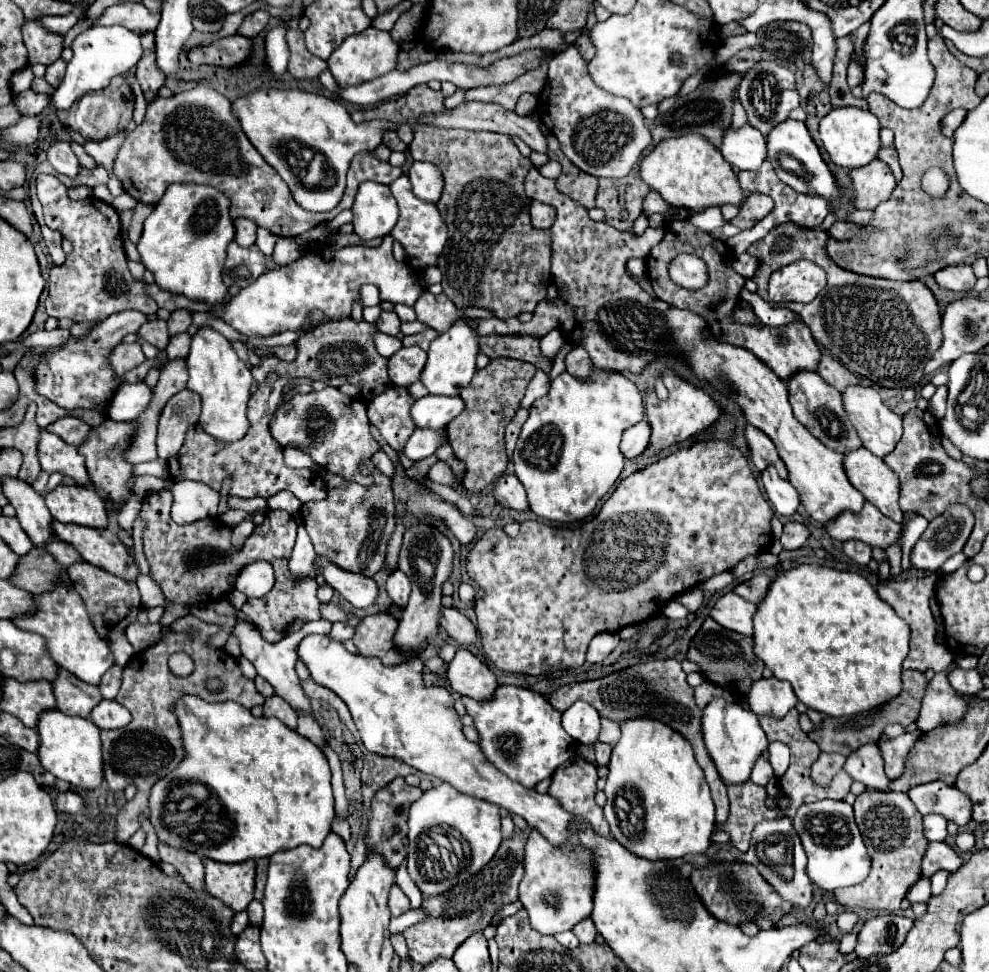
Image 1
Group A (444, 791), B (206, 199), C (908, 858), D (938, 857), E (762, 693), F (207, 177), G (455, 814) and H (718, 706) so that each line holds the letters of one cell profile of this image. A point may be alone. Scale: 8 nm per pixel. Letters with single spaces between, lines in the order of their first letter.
A G
B
C
D
E
F
H

